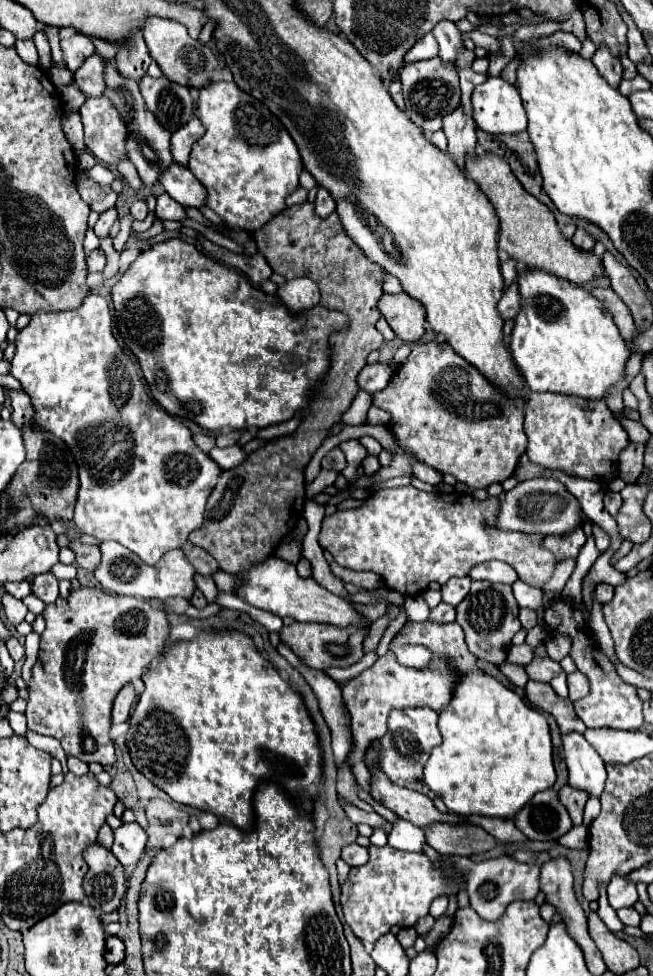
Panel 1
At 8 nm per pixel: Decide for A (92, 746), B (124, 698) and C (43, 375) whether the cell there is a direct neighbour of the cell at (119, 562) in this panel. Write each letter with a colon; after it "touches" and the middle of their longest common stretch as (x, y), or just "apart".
A: touches (125, 595)
B: apart
C: touches (139, 556)

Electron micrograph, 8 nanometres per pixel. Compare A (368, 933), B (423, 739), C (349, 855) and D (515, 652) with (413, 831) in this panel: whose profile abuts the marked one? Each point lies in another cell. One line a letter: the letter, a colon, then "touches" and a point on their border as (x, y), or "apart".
A: touches (402, 849)
B: apart
C: apart
D: apart

